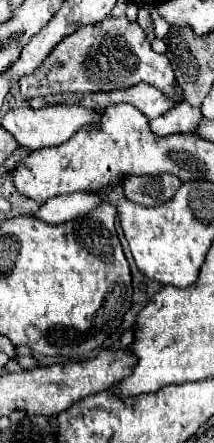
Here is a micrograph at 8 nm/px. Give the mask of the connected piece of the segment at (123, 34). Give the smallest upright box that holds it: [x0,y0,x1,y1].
[20,16,176,100]

